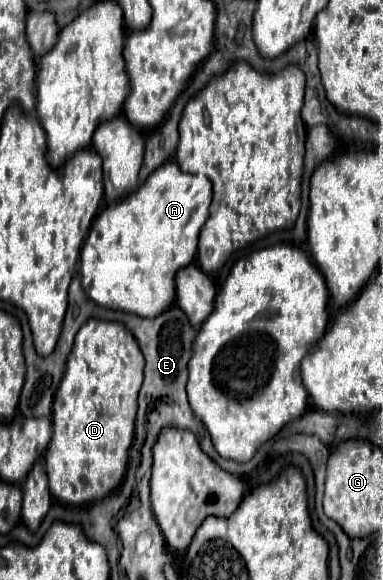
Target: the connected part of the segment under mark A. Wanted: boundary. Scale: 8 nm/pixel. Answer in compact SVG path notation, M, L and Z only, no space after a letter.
M170 161L156 169L132 195L98 213L80 253L80 279L90 299L102 307L144 315L148 319L160 315L164 307L170 307L176 297L176 271L194 263L198 237L210 215L210 201L212 183L204 175L182 173L178 165Z

